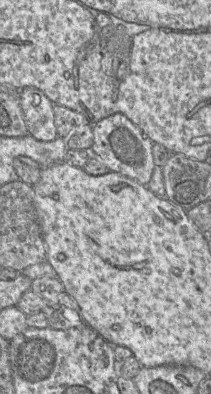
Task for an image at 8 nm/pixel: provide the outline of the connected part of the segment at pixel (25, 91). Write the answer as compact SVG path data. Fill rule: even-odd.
M23 88L19 96L29 134L41 141L54 140L58 134L54 121L53 102L37 88Z

